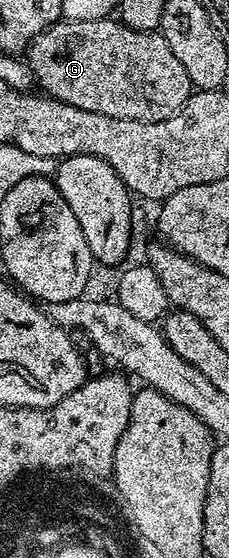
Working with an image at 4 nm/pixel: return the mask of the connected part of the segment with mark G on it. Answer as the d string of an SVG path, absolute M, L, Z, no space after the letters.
M113 17L104 19L65 19L53 23L27 48L27 66L38 88L50 99L58 99L79 109L98 111L107 117L123 117L127 121L163 121L174 115L189 100L194 90L179 57L171 53L171 45L156 30L137 32Z

